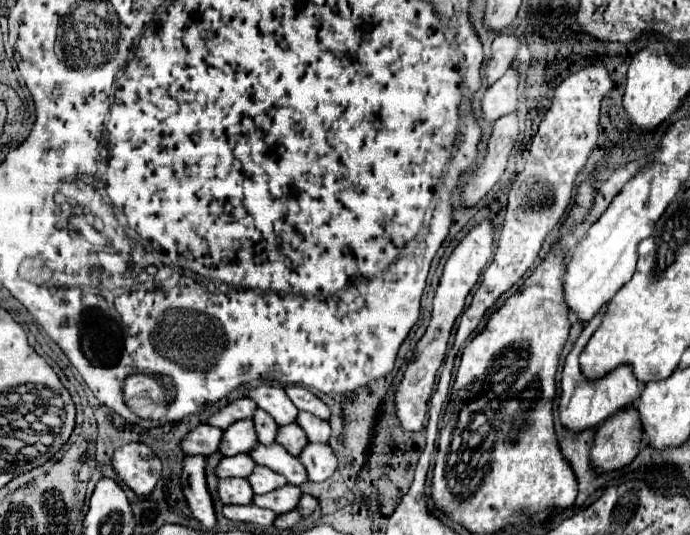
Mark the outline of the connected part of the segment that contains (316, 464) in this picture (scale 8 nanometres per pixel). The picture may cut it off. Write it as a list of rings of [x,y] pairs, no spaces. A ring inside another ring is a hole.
[[[309,443],[305,451],[301,451],[299,461],[305,465],[309,481],[325,481],[337,471],[337,457],[329,445]]]

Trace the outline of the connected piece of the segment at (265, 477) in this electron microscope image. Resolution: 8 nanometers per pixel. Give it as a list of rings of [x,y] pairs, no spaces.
[[[257,465],[255,471],[253,471],[253,475],[249,475],[249,483],[251,483],[251,487],[253,487],[255,493],[257,491],[269,493],[273,489],[279,489],[279,487],[287,485],[287,481],[285,481],[283,475],[275,473],[275,471],[267,469],[267,467],[261,467],[261,465]]]

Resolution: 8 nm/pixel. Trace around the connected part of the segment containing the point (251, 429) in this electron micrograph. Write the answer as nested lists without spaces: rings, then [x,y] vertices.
[[[241,419],[241,423],[233,423],[233,427],[225,429],[219,451],[225,457],[233,457],[237,453],[249,453],[257,445],[257,433],[253,419]]]

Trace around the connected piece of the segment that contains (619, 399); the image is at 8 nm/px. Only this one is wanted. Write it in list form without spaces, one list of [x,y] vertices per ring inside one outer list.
[[[603,305],[603,309],[595,315],[593,321],[589,321],[585,325],[585,329],[581,331],[577,343],[573,345],[571,353],[567,355],[565,359],[565,367],[563,367],[563,379],[561,379],[561,403],[559,403],[559,417],[561,417],[561,423],[571,429],[571,431],[583,431],[587,427],[597,427],[601,425],[607,417],[611,417],[613,413],[617,413],[619,409],[627,407],[627,405],[633,405],[639,397],[639,389],[637,389],[637,379],[633,375],[633,369],[631,365],[619,365],[615,367],[613,371],[609,371],[607,375],[599,377],[599,379],[587,379],[581,371],[581,365],[579,365],[579,355],[583,351],[583,347],[587,345],[589,337],[595,333],[595,329],[599,327],[601,323],[601,317],[603,317],[603,311],[605,311],[607,305]]]

